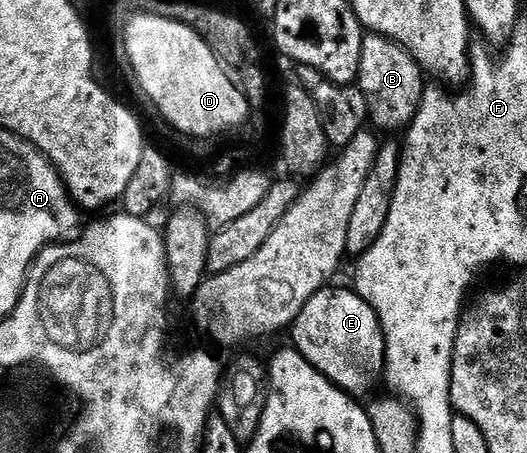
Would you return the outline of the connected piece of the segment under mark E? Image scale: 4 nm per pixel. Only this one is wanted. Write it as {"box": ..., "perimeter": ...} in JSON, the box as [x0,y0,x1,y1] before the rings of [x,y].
{"box":[290,286,385,397],"perimeter":[[[327,286],[311,296],[290,328],[293,347],[316,370],[353,397],[370,391],[383,379],[385,336],[377,314],[356,291]]]}

